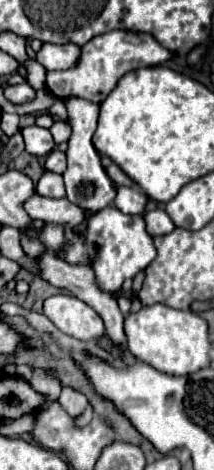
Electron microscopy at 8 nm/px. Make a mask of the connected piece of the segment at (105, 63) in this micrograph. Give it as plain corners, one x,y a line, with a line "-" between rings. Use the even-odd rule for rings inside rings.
113,30
107,34
101,34
87,42
81,48
81,62
71,68
71,70
59,70
59,72
47,72
47,88
53,96
57,98
69,98
69,96
79,96
87,98
91,102
103,102
107,94
115,88
115,82
123,78
123,74
137,70
137,68
147,68
147,66
157,66
167,60
171,60
175,54
167,50
165,46
159,46
151,34
143,32
127,32
127,30

